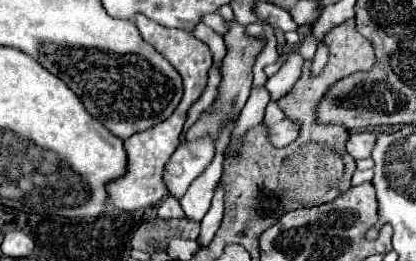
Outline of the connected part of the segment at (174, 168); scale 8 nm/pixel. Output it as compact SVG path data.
M210 138L178 146L164 170L164 184L168 192L176 198L182 198L192 180L210 164L212 158L214 144Z

